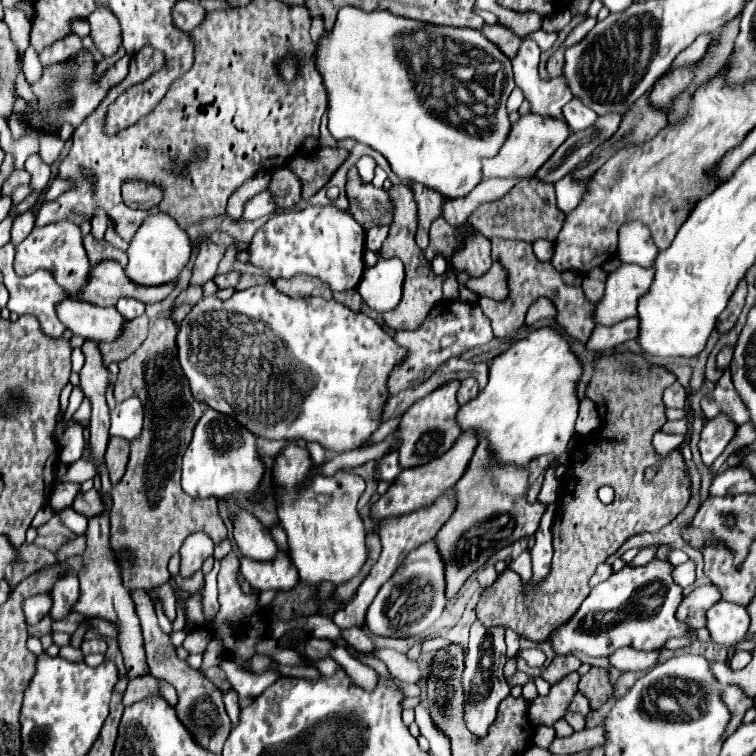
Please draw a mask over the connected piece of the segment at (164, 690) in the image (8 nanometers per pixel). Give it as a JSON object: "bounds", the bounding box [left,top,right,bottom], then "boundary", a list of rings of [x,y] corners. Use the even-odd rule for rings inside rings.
{"bounds":[159,680,177,706],"boundary":[[[159,680],[159,694],[171,704],[175,706],[177,704],[177,694],[175,694],[175,688],[171,688],[171,684],[167,684],[165,680]]]}

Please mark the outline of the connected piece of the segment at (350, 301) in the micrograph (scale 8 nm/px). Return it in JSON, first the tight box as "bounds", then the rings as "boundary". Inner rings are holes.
{"bounds":[333,290,361,312],"boundary":[[[347,290],[347,292],[333,292],[333,298],[337,302],[343,302],[345,306],[349,306],[351,310],[359,312],[361,310],[361,296],[355,290]]]}

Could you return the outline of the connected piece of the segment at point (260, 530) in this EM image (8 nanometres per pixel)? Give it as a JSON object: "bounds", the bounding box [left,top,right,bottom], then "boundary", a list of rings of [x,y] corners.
{"bounds":[233,510,277,560],"boundary":[[[239,510],[233,522],[233,538],[243,556],[253,560],[273,560],[277,546],[271,532],[249,510]]]}

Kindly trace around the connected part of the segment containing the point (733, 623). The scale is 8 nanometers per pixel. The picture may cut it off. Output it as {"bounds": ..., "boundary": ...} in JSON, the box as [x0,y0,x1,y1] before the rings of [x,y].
{"bounds":[707,600,749,644],"boundary":[[[719,600],[707,610],[707,628],[717,644],[739,644],[749,636],[749,614],[743,606]]]}

